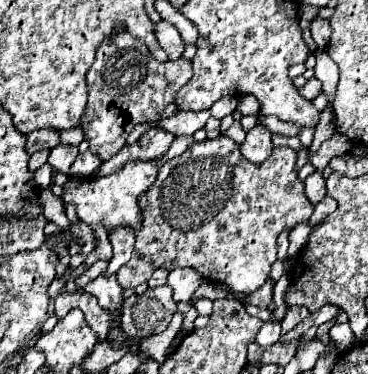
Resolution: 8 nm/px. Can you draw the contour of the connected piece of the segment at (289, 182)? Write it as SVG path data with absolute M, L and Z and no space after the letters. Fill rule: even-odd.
M218 136L216 140L204 140L204 142L192 142L190 148L180 154L178 158L166 162L160 172L156 182L150 186L148 192L144 192L138 200L140 206L140 216L142 216L142 224L138 228L136 234L136 246L134 246L134 254L130 258L130 262L126 266L122 266L122 270L118 272L118 282L122 282L124 288L136 288L142 282L148 282L148 278L152 276L152 272L156 268L166 268L166 270L176 270L176 268L194 268L200 276L204 278L214 278L214 280L222 280L230 290L234 292L244 292L244 294L252 294L254 290L258 290L270 276L270 268L276 260L276 238L284 228L294 228L300 222L308 222L314 208L310 204L310 200L304 194L304 182L298 178L298 170L296 170L296 152L292 148L274 148L272 154L262 162L262 164L252 164L250 160L246 160L240 154L240 148L234 140L230 140L228 136Z

